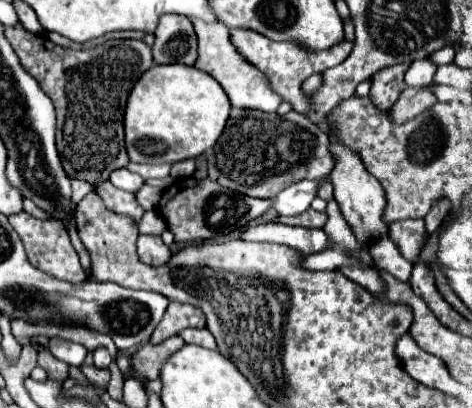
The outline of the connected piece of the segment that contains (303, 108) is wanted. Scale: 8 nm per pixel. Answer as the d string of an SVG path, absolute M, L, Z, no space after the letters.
M242 27L230 29L230 39L232 39L232 45L236 45L236 49L240 51L240 55L244 55L244 59L248 59L248 63L258 67L266 75L272 91L278 93L284 101L288 101L294 111L304 113L304 115L310 113L312 99L310 99L310 95L306 95L302 91L302 81L316 72L324 72L328 68L342 63L350 55L352 45L354 45L352 41L344 39L336 47L330 47L324 51L304 51L304 47L296 47L296 43L292 43L292 41L272 41L260 33L246 31Z

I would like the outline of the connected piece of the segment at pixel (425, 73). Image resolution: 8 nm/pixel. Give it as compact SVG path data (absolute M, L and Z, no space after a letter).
M420 59L416 63L410 65L410 69L406 71L406 83L410 87L426 87L432 83L432 77L436 73L436 65L428 59Z

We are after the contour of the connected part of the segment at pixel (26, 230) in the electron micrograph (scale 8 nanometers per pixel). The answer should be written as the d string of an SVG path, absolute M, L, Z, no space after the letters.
M20 211L16 215L10 215L8 221L14 227L14 231L20 235L20 239L24 243L24 249L26 249L26 255L28 255L28 261L36 269L40 269L40 271L44 271L44 273L48 273L48 275L52 275L52 277L56 277L60 281L74 283L74 285L86 281L86 275L84 275L82 267L80 267L78 253L76 253L74 245L70 243L68 231L64 231L64 227L60 227L60 223L56 223L54 219L52 221L34 219L26 211Z

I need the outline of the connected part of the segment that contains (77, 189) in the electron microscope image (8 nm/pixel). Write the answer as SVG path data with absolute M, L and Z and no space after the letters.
M71 179L71 187L71 201L73 207L76 207L77 204L84 198L84 196L86 196L89 192L93 190L92 185L78 179Z

